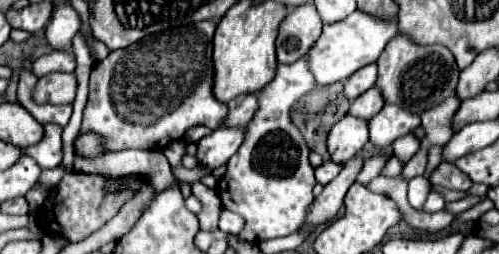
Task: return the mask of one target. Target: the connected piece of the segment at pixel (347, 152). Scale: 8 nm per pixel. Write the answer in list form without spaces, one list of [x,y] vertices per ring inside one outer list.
[[[347,114],[329,132],[327,148],[331,160],[343,164],[351,156],[355,156],[367,144],[367,140],[369,140],[369,122],[365,118]]]

